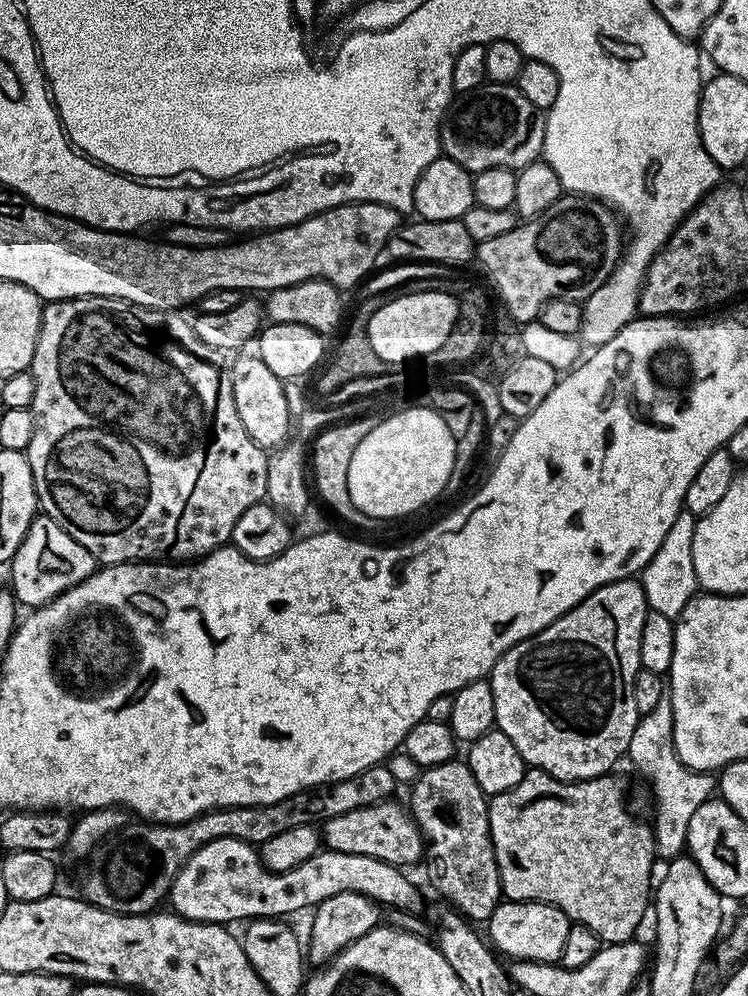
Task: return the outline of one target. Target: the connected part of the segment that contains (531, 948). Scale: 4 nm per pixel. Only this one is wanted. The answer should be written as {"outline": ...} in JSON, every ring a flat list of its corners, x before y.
{"outline":[[508,900,501,902,486,922,486,936,501,957,551,964,560,959,569,927,568,915,554,904,542,904,538,900]]}

